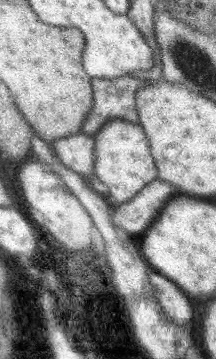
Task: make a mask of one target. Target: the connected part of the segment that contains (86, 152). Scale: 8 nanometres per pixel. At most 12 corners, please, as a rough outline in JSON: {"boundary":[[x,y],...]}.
{"boundary":[[94,135],[50,142],[59,162],[87,176],[94,169]]}

